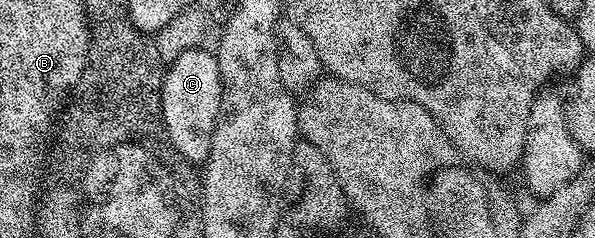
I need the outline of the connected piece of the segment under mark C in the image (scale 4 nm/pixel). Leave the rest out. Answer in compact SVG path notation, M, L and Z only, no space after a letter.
M205 47L183 51L179 59L168 62L160 85L161 114L169 142L192 163L204 163L209 158L211 139L221 116L223 90L216 52L208 53Z

